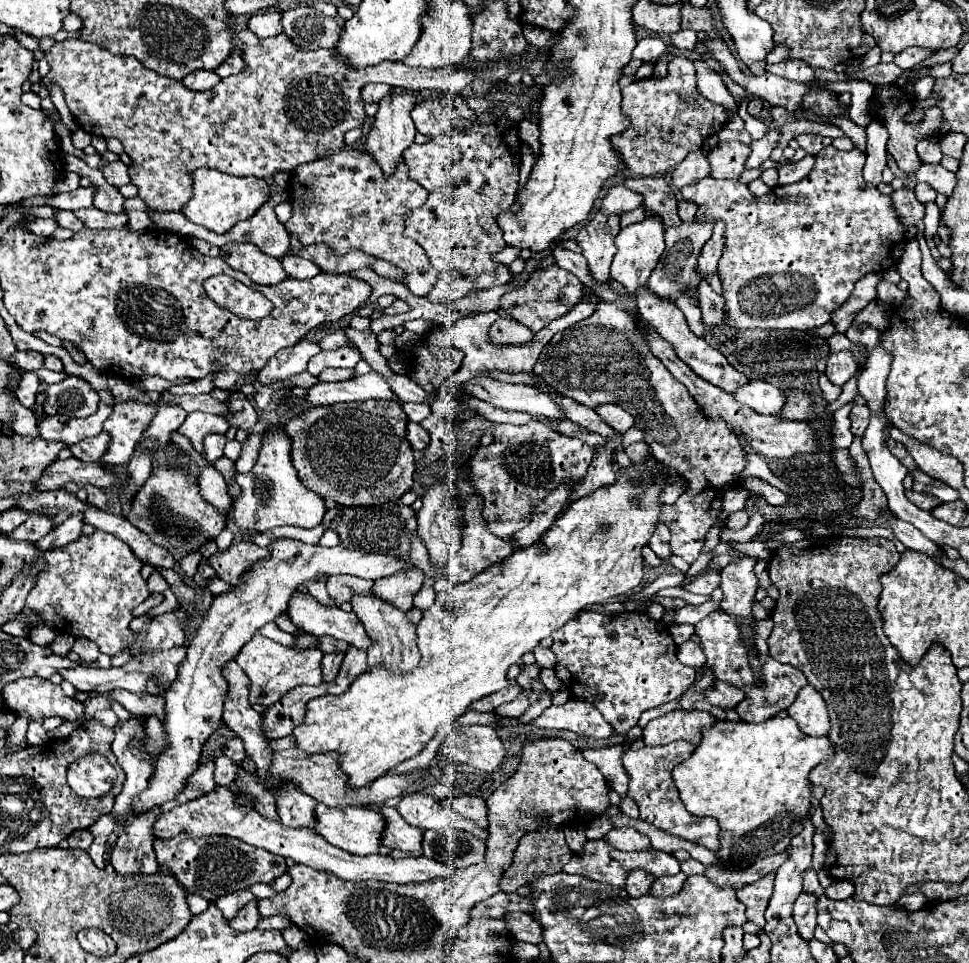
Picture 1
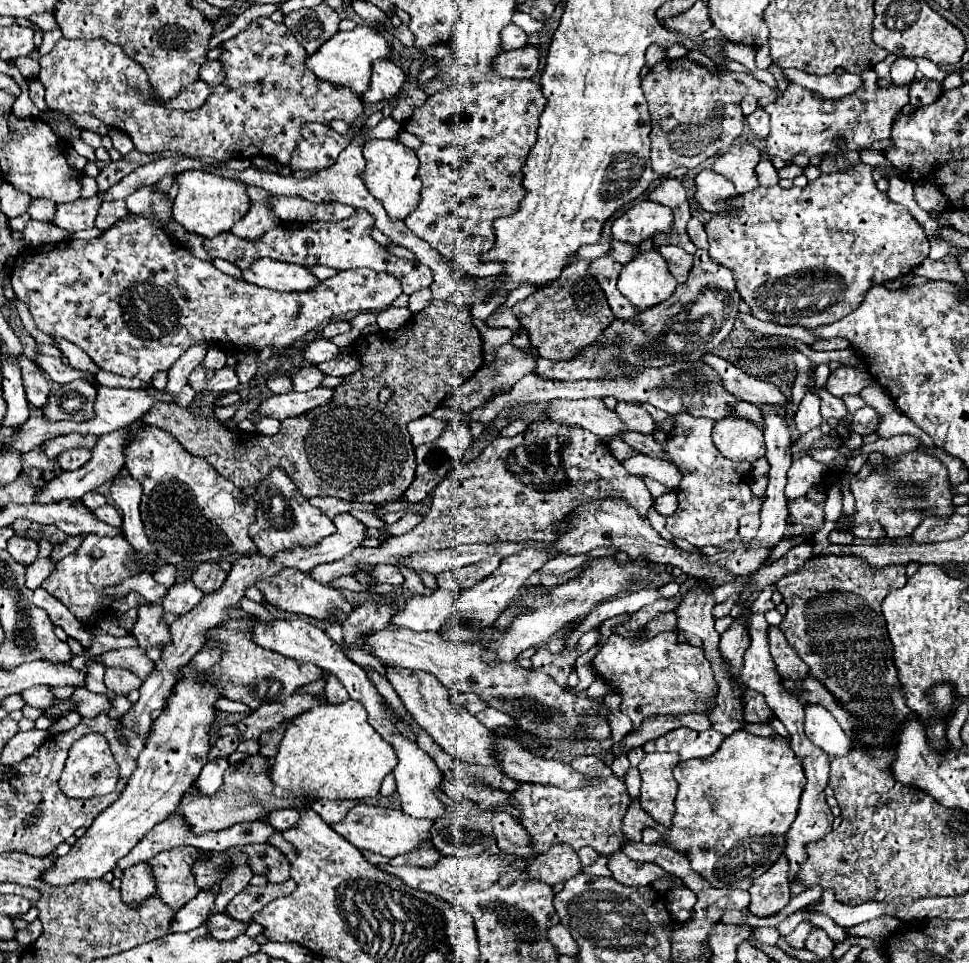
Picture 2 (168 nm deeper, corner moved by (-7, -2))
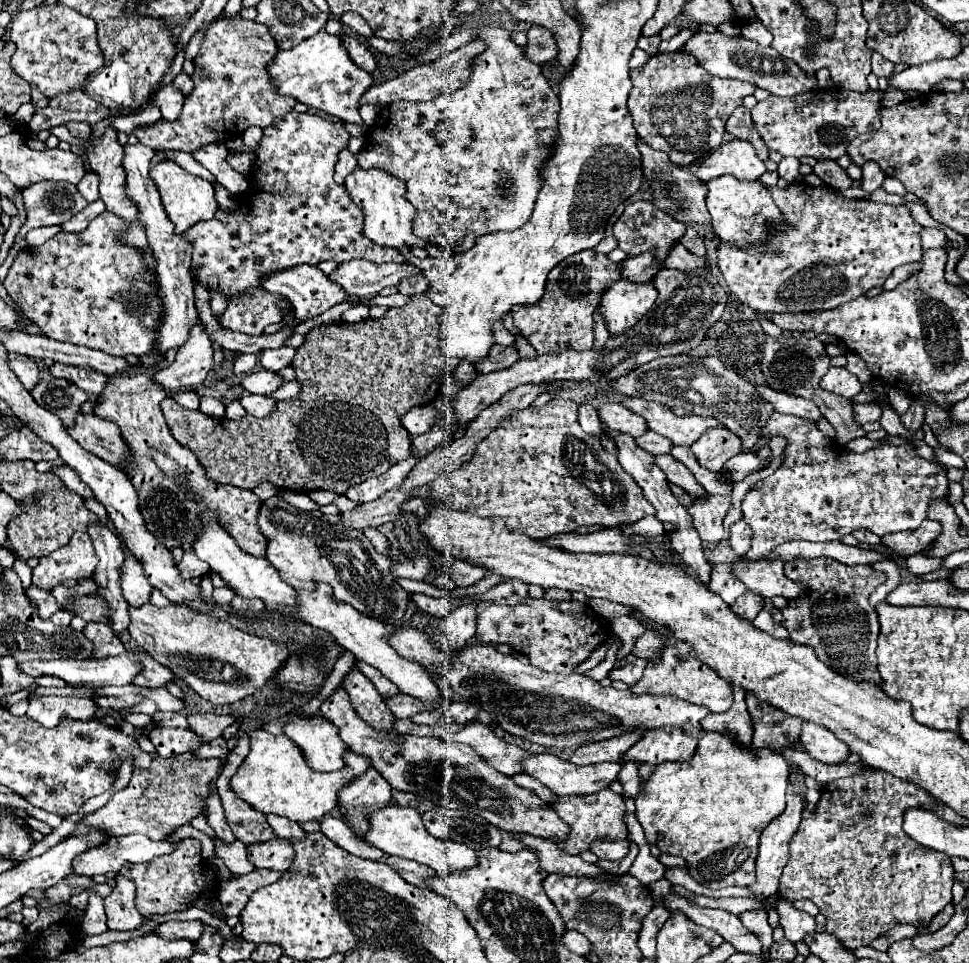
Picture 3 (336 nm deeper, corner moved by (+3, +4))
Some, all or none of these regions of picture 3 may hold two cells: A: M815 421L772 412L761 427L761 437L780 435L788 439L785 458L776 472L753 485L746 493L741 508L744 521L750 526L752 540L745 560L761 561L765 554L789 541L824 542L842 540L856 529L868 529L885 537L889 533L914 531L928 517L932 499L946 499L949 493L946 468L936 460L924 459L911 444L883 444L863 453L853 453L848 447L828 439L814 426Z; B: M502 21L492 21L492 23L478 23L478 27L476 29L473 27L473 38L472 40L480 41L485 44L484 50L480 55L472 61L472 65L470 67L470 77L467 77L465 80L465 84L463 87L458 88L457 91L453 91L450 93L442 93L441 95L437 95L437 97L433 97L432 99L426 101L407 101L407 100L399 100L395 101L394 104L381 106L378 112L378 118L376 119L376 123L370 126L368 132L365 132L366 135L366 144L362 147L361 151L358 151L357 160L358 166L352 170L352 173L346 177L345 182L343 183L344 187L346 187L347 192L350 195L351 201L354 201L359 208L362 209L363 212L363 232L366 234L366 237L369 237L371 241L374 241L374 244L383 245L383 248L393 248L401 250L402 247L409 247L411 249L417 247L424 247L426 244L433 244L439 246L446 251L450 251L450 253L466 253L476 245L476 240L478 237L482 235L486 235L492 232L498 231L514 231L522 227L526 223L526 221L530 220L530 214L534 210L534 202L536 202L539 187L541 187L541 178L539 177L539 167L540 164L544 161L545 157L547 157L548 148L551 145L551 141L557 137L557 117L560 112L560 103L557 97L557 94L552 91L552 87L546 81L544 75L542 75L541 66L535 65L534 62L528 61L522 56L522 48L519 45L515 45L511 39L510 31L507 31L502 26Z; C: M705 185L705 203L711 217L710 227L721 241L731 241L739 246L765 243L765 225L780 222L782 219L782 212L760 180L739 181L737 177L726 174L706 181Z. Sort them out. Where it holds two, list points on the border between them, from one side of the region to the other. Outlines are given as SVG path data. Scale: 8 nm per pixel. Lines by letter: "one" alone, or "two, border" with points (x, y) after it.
A: one
B: two, border (358, 167), (380, 168), (405, 183), (404, 197), (415, 209), (412, 231), (426, 243)
C: one

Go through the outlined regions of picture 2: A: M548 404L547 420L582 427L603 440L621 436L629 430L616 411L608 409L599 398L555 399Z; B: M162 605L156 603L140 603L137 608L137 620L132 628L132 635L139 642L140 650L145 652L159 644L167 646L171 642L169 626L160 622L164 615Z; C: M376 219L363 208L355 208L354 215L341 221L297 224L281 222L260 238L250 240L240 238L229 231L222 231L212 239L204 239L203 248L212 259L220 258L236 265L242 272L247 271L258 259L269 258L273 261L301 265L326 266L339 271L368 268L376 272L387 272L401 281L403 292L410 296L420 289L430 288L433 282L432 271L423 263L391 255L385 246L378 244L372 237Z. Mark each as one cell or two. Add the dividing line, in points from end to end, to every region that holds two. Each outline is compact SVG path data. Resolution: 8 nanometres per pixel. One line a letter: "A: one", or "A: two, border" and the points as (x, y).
A: one
B: one
C: one

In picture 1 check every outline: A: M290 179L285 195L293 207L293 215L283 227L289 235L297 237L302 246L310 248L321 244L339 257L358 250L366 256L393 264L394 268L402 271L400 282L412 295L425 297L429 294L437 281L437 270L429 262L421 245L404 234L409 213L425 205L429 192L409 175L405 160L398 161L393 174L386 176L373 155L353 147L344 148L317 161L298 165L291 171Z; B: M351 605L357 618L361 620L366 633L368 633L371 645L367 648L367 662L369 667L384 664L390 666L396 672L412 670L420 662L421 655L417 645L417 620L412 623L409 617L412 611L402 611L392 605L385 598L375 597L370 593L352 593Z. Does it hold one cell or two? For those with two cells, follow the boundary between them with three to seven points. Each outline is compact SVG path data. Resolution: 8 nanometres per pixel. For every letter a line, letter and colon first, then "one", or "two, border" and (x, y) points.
A: one
B: one

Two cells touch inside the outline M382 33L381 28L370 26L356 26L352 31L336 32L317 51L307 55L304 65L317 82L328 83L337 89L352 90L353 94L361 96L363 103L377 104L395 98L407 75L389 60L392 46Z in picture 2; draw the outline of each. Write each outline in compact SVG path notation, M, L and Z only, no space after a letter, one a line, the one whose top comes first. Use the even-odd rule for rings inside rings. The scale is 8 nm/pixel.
M356 26L352 31L336 32L317 51L307 55L304 65L317 82L328 83L337 89L352 90L353 94L362 96L370 86L372 63L379 59L389 59L392 46L382 33L381 28L370 26Z
M389 59L374 61L370 86L361 96L361 102L377 104L379 101L395 98L406 76L404 71Z

